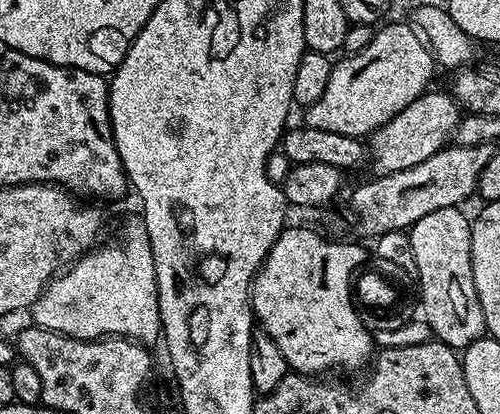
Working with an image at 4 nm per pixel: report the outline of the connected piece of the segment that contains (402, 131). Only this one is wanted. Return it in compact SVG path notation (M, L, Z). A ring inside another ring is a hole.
M427 89L415 102L408 104L404 112L396 112L388 124L374 131L368 138L369 161L374 164L375 175L400 172L416 164L424 164L428 156L440 152L455 137L458 122L464 117L454 95L445 89Z

